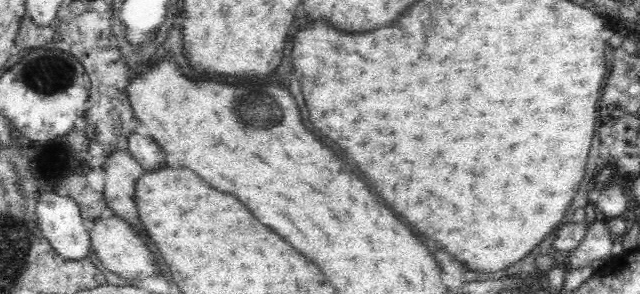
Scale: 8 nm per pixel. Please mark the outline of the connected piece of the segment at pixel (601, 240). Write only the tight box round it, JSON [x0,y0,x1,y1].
[570,220,616,270]

